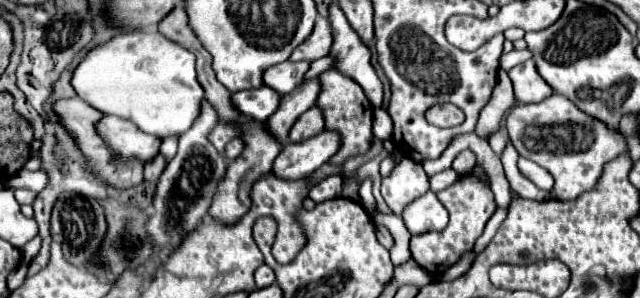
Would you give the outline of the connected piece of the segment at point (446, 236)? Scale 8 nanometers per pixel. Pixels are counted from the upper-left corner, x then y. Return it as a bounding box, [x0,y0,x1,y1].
[409,176,497,276]

